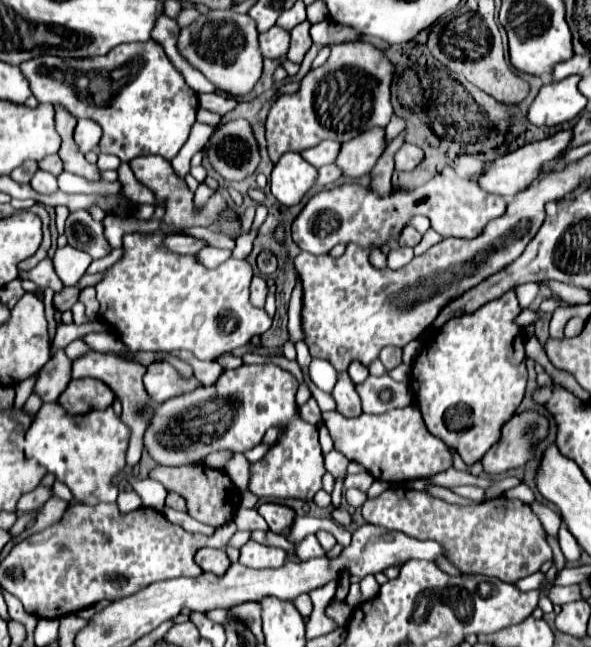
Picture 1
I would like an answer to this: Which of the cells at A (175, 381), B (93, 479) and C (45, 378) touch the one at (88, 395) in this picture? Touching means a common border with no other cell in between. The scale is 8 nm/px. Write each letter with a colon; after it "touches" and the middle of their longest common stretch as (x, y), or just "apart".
A: apart
B: touches (81, 413)
C: touches (64, 389)

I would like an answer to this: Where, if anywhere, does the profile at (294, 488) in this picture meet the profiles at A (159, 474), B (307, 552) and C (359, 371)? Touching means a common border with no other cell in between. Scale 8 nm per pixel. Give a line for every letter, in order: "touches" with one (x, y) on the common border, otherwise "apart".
A: touches (179, 465)
B: apart
C: apart

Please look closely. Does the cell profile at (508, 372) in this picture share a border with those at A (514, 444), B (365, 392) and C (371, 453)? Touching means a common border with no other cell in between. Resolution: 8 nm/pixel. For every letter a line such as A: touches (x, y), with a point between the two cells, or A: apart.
A: touches (499, 438)
B: touches (411, 391)
C: touches (427, 428)

